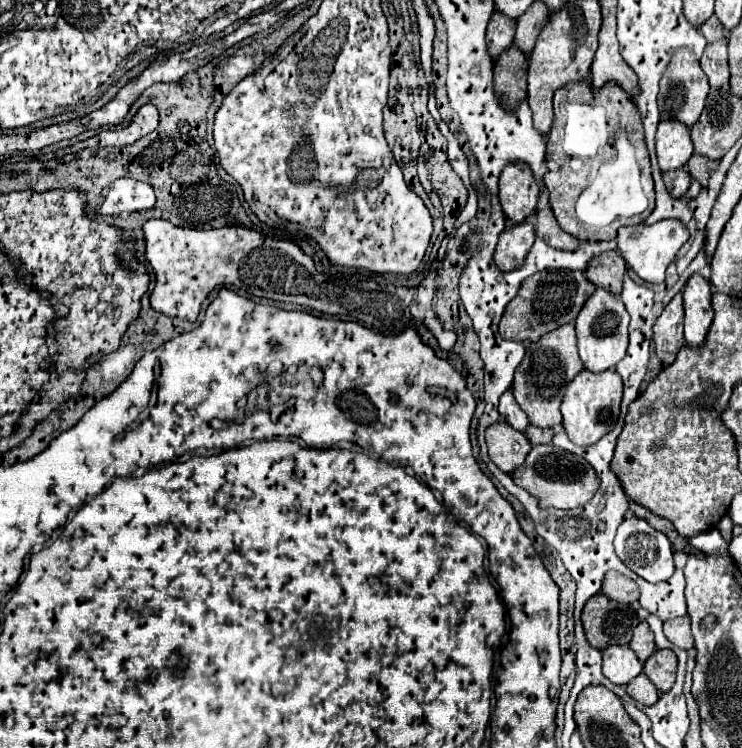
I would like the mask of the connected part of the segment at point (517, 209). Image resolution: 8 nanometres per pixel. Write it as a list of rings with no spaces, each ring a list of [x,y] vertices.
[[[509,164],[499,178],[499,200],[507,220],[517,226],[537,208],[539,186],[525,164]]]

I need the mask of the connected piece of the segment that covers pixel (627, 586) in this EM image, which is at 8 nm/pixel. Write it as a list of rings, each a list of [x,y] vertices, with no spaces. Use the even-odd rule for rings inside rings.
[[[607,572],[601,590],[605,596],[609,596],[619,604],[633,604],[639,600],[637,584],[619,572]]]

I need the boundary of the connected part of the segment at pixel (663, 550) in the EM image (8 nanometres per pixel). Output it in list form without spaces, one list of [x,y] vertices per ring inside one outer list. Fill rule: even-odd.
[[[629,516],[621,522],[621,526],[617,528],[617,536],[615,536],[615,552],[621,558],[621,562],[633,570],[637,576],[645,578],[647,582],[663,582],[667,580],[675,566],[673,566],[673,548],[671,542],[667,540],[665,534],[653,530],[643,518],[637,516]]]

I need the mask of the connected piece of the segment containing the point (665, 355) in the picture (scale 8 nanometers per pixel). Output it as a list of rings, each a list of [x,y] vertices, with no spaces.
[[[679,292],[673,300],[663,308],[661,316],[653,326],[655,352],[663,360],[663,364],[671,364],[677,352],[683,348],[683,294]]]

